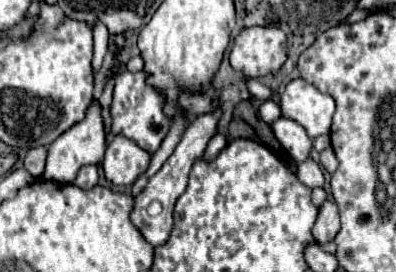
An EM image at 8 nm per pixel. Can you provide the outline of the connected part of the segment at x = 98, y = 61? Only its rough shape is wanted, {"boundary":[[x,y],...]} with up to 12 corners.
{"boundary":[[102,23],[94,25],[94,77],[108,51],[110,33]]}

